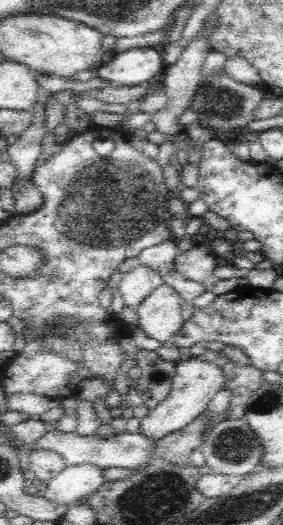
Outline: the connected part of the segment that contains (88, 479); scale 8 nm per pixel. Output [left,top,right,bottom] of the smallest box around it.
[41,463,106,507]

